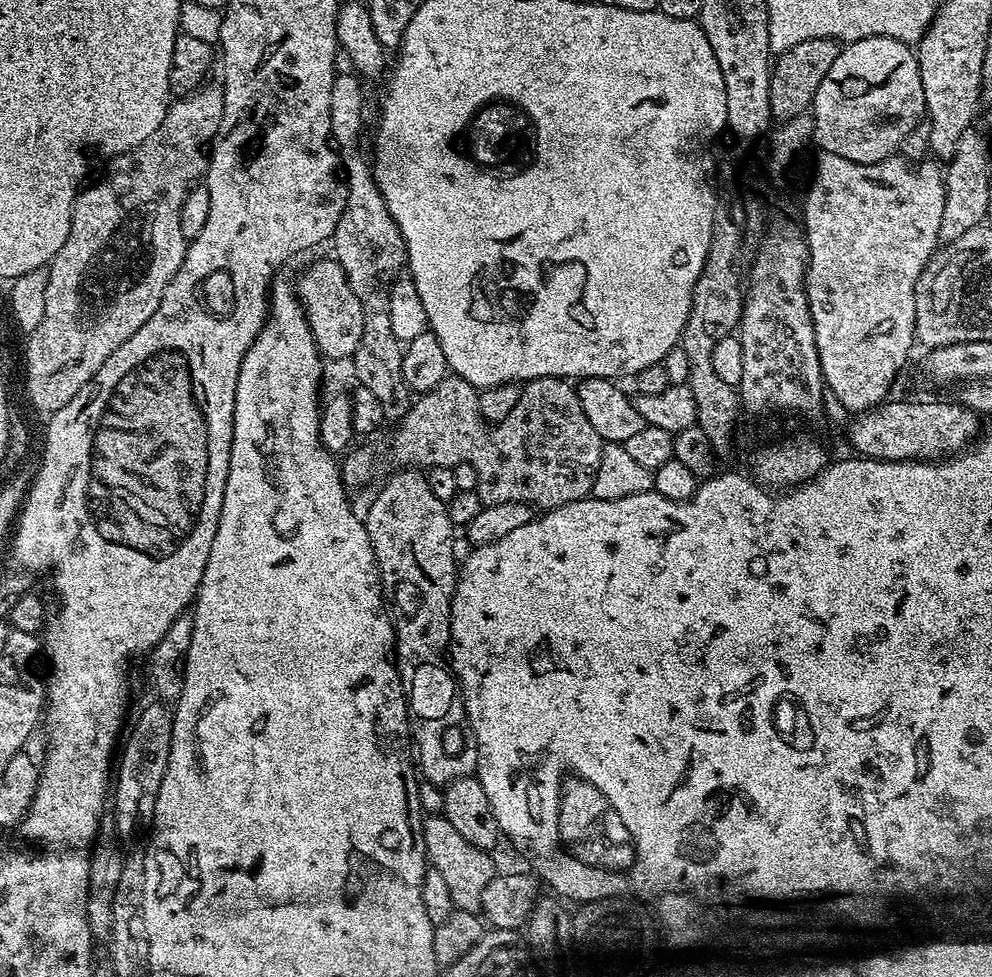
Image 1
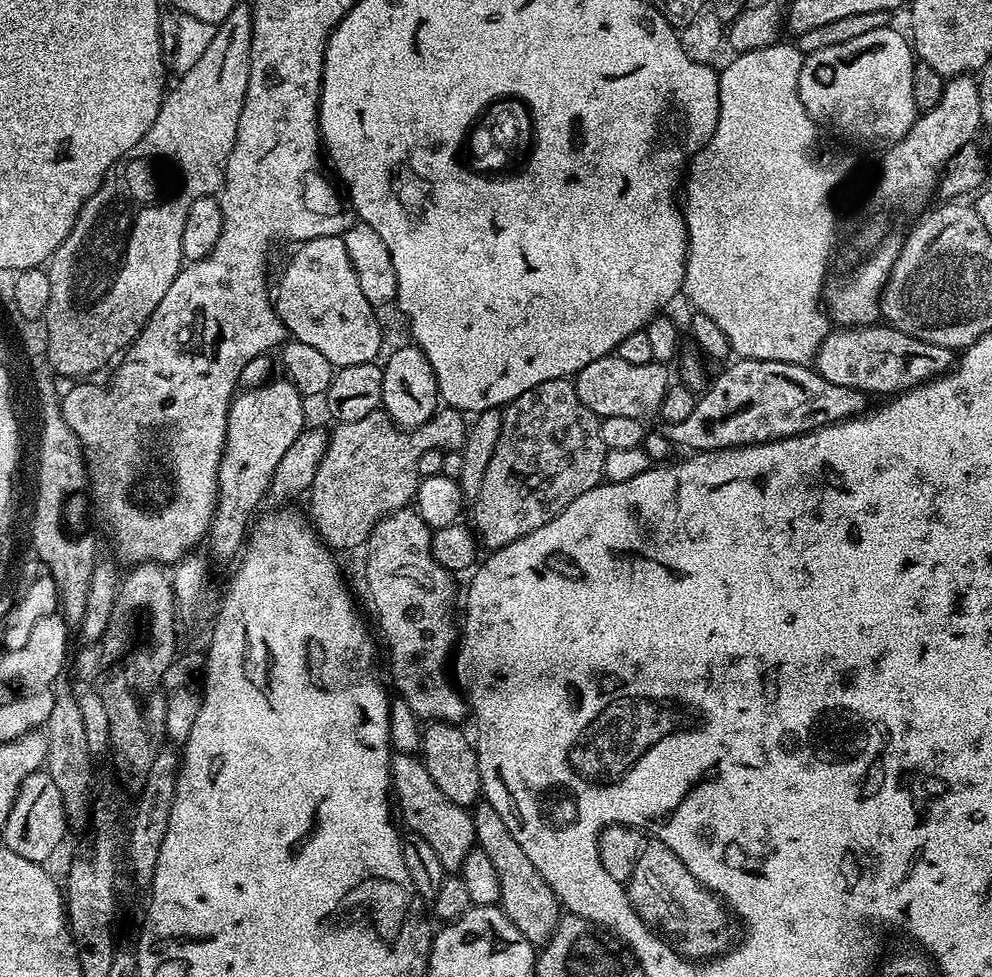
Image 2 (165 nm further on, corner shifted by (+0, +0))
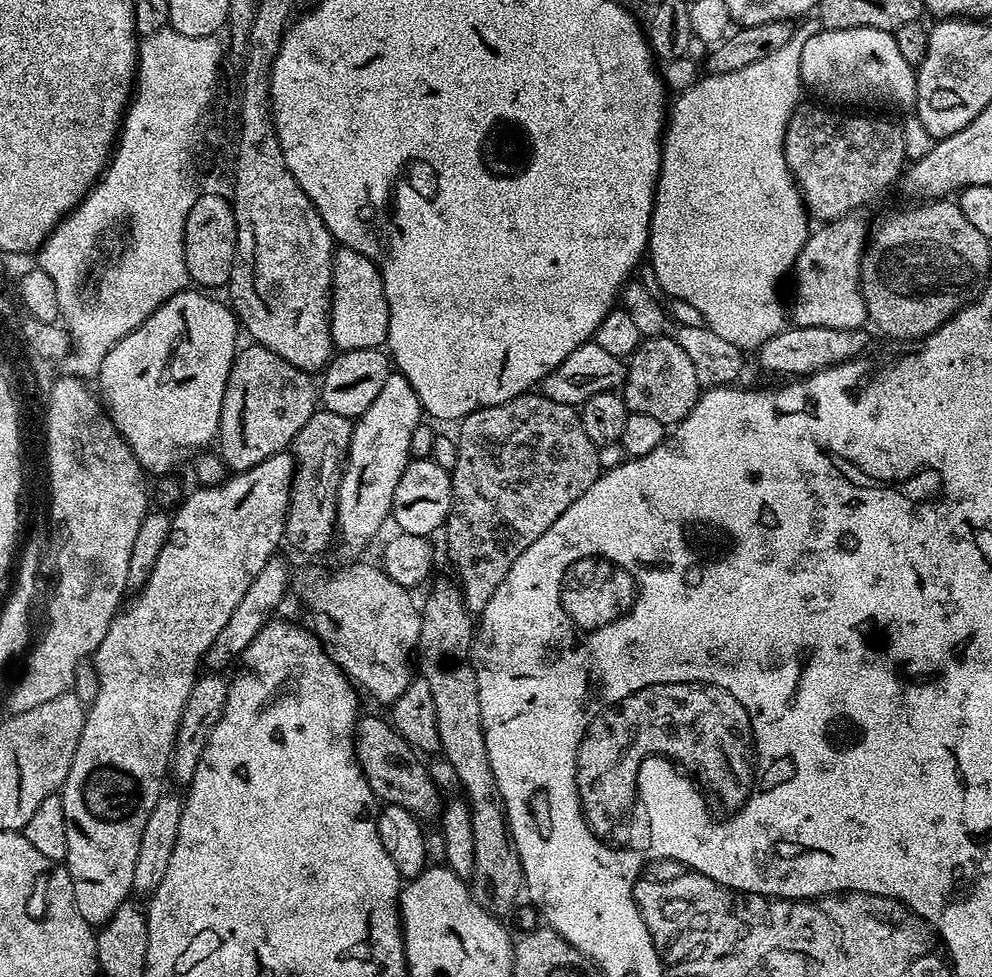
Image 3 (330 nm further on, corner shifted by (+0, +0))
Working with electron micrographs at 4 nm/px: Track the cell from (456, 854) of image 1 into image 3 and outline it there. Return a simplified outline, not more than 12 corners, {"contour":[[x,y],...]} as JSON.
{"contour":[[387,719],[356,721],[356,757],[377,801],[435,817],[442,793]]}

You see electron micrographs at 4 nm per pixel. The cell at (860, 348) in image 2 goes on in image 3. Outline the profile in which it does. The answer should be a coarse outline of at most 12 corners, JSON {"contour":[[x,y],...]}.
{"contour":[[785,327],[762,342],[768,372],[803,378],[855,360],[867,331]]}

